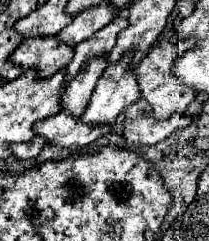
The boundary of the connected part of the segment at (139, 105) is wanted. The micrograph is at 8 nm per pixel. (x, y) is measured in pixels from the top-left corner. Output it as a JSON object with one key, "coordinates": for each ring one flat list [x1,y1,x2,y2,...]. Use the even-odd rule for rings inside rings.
{"coordinates":[[138,98,138,102,134,102,132,108,126,108,116,120,126,140,130,144,142,146,156,144,170,136,172,132,188,126,190,122,192,122,190,114,172,114,166,120,156,120,152,114,152,106,144,98]]}

